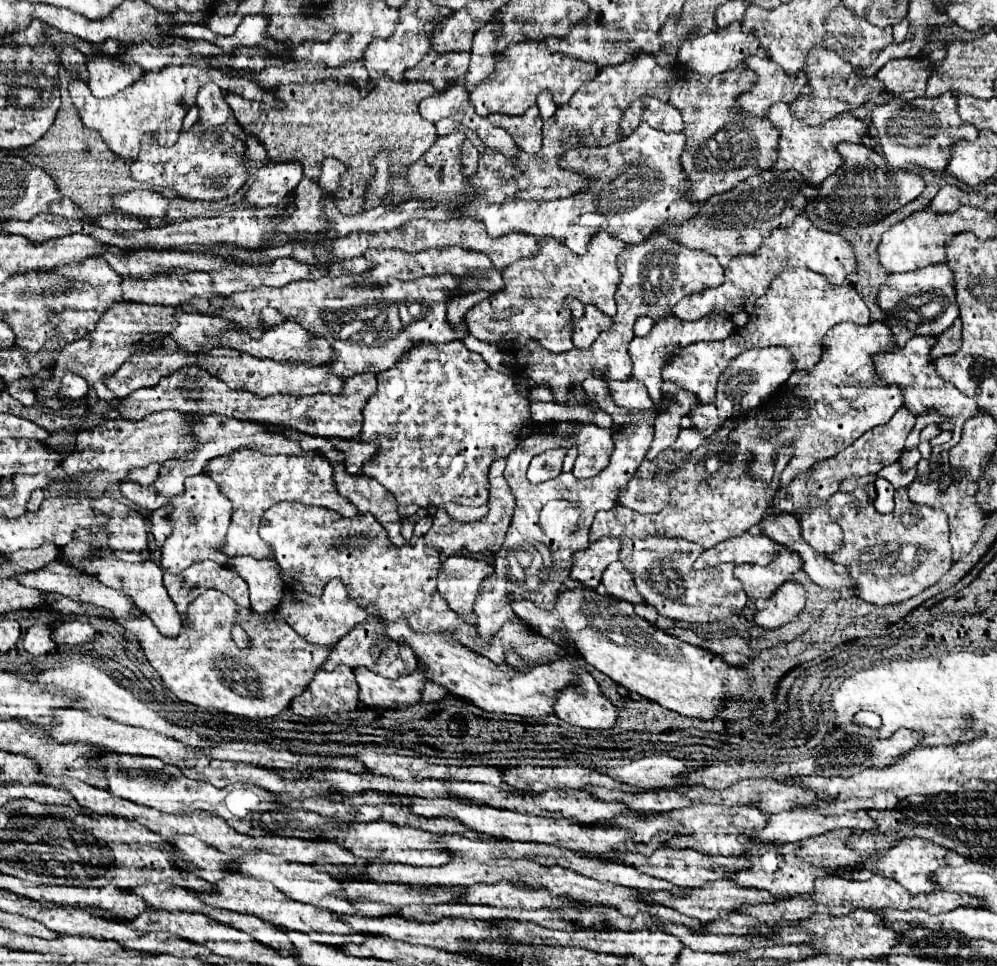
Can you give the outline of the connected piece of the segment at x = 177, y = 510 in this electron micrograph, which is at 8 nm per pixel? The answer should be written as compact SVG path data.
M198 473L186 479L184 493L170 497L166 507L172 507L168 515L168 523L172 527L172 535L166 539L162 547L162 565L170 573L182 573L196 561L216 561L220 565L228 563L228 555L220 553L220 545L224 545L224 537L232 519L232 503L224 493L220 493L218 485L206 473Z

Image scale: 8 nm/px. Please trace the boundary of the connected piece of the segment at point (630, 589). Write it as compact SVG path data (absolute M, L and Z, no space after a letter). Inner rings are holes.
M614 561L612 565L608 565L608 569L604 571L604 577L602 577L602 585L604 585L606 593L616 599L624 599L630 603L644 603L642 595L636 591L632 575L624 569L624 565L620 561Z

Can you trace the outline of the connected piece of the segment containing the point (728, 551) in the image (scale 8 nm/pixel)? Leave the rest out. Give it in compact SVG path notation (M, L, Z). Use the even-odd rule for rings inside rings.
M742 533L738 537L730 537L722 541L720 545L704 551L698 559L694 569L704 569L704 567L714 567L726 561L734 563L758 563L758 565L768 565L772 559L778 557L778 551L774 551L774 541L756 535L756 533Z

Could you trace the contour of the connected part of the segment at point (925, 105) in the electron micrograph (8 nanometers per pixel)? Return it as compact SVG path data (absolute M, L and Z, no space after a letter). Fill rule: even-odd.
M950 91L940 97L918 97L916 101L890 99L884 105L874 105L870 109L870 121L882 155L892 169L918 165L930 171L942 171L950 161L950 143L958 139L974 141L978 137L978 129L958 117L956 93Z

